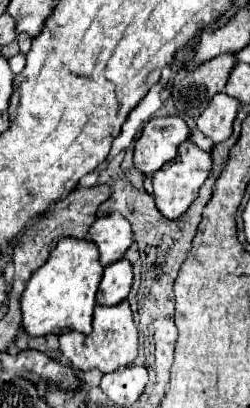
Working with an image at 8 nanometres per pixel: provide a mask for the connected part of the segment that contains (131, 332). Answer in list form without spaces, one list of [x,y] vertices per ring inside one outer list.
[[[127,301],[117,303],[113,307],[97,305],[93,313],[93,331],[85,337],[75,331],[67,331],[59,335],[59,351],[61,355],[81,371],[99,369],[101,373],[113,373],[119,367],[127,367],[137,357],[137,327],[133,323],[133,313]]]

